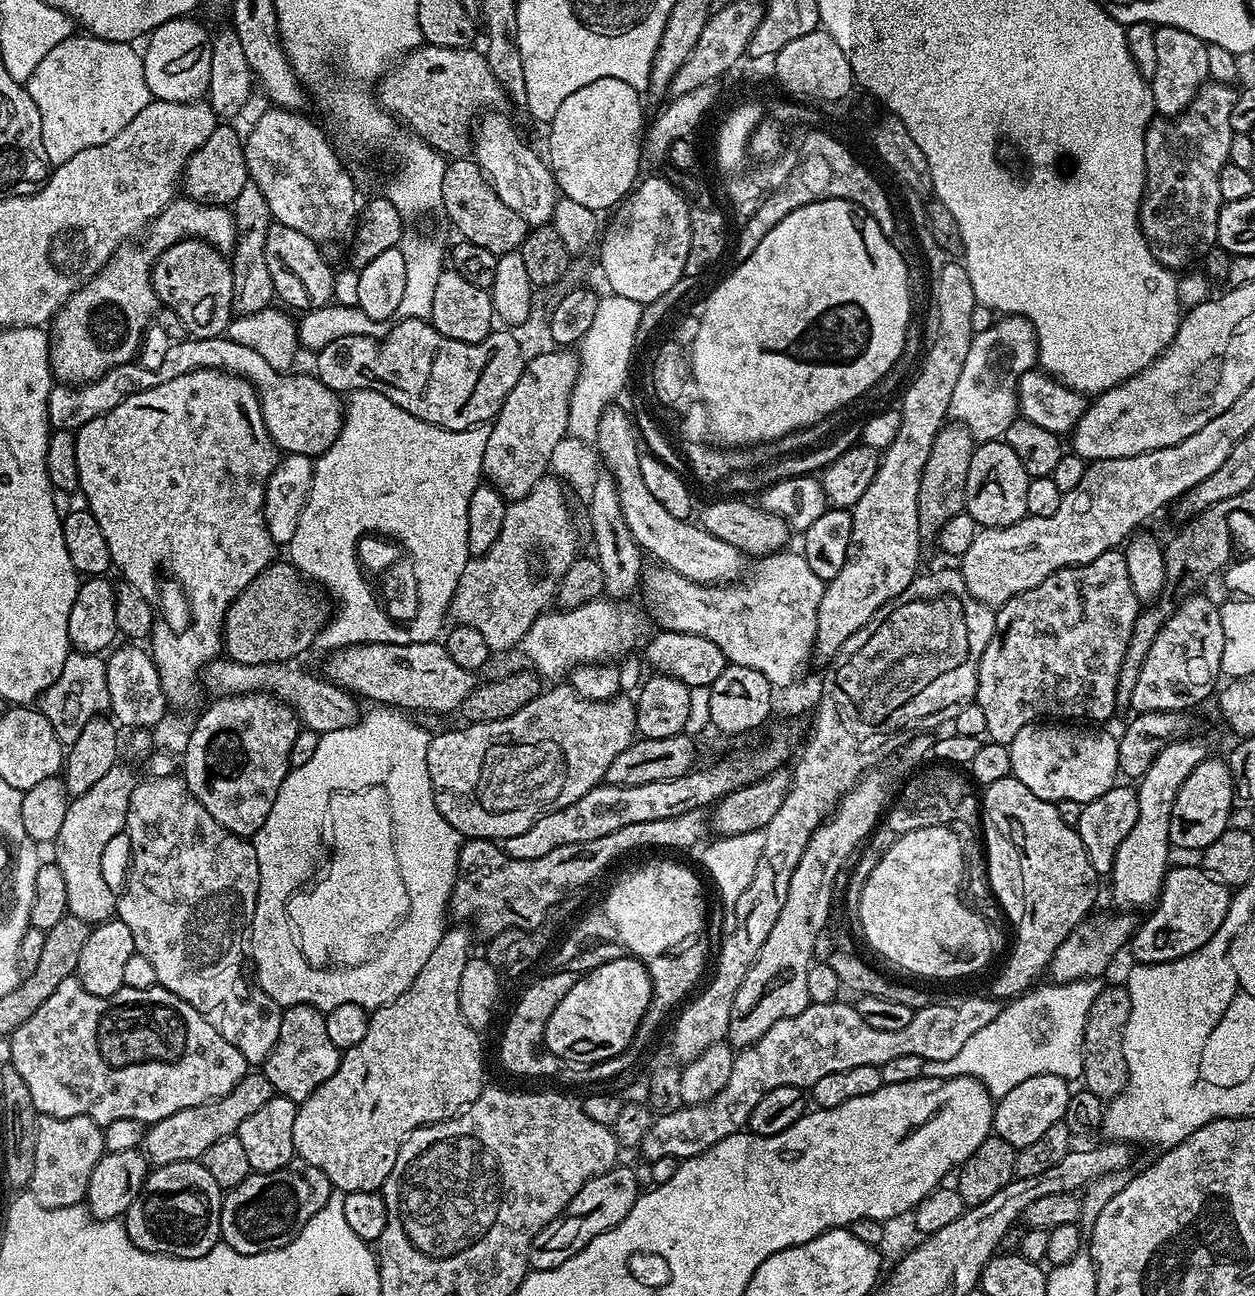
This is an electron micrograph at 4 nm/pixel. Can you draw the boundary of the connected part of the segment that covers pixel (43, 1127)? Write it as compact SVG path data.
M36 1117L34 1142L34 1174L26 1186L27 1191L47 1208L75 1208L88 1195L90 1174L103 1158L104 1128L90 1118Z

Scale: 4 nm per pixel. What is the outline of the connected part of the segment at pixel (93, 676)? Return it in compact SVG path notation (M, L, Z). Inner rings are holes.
M69 651L62 666L62 674L43 692L38 701L38 710L54 726L60 743L70 746L78 742L78 734L86 727L90 718L107 713L110 705L106 690L106 660L103 655L94 652Z

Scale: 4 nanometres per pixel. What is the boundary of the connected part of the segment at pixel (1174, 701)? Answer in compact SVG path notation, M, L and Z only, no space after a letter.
M1204 594L1185 599L1154 638L1131 694L1129 707L1135 713L1189 711L1211 694L1213 683L1221 675L1225 635L1219 605L1200 595Z

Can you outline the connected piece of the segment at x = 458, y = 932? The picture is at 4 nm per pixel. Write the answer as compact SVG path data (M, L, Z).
M449 927L445 931L444 936L438 942L438 946L434 946L434 954L430 954L430 958L426 958L426 966L422 966L418 978L414 978L411 986L401 996L396 996L394 1002L383 1004L381 1008L375 1009L369 1015L366 1034L363 1036L362 1042L358 1042L358 1046L353 1048L343 1049L338 1070L334 1070L334 1074L330 1074L330 1078L326 1078L326 1082L322 1082L322 1086L318 1086L318 1090L314 1090L310 1094L310 1098L306 1098L297 1107L296 1117L294 1118L295 1155L301 1160L310 1162L310 1166L318 1166L318 1170L322 1170L322 1174L326 1174L326 1178L330 1178L333 1189L340 1191L341 1188L341 1193L375 1192L383 1189L390 1170L394 1170L394 1162L398 1162L398 1150L408 1135L427 1124L437 1124L443 1120L448 1120L452 1116L457 1116L468 1105L474 1103L478 1098L478 1094L483 1092L486 1087L486 1081L484 1081L484 1052L480 1049L479 1038L476 1037L479 1035L462 1018L462 1010L458 1006L458 982L462 982L462 970L466 967L468 959L473 955L473 933L471 931L468 933L464 929L467 927L456 927L460 928Z

